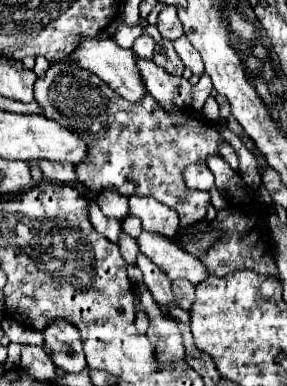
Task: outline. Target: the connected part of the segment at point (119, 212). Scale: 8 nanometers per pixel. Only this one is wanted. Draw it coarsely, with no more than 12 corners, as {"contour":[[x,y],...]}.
{"contour":[[104,191],[96,203],[110,219],[128,215],[128,197]]}

